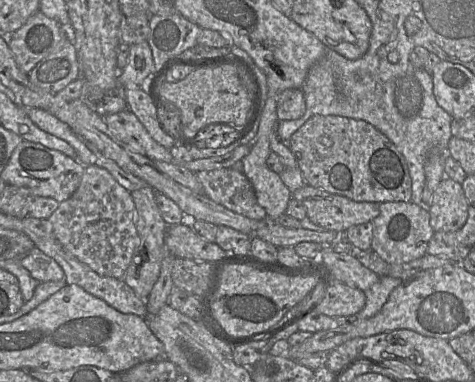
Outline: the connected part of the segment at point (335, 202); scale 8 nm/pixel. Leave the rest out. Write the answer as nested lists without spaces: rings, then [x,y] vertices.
[[[305,184],[292,193],[306,208],[307,217],[325,230],[345,233],[351,226],[372,222],[380,203],[354,201]]]

